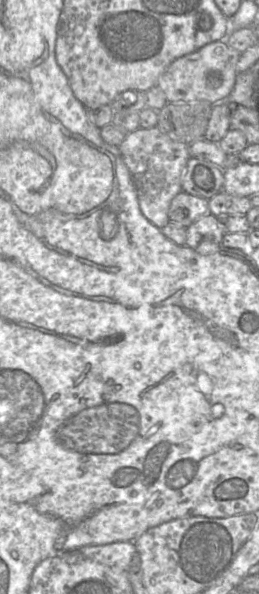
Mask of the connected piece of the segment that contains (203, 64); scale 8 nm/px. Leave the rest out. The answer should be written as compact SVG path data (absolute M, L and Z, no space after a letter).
M226 40L208 43L173 61L160 76L157 86L165 93L168 102L206 100L212 104L225 103L236 81L240 55Z

